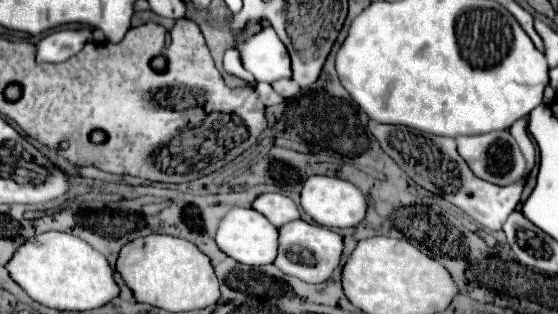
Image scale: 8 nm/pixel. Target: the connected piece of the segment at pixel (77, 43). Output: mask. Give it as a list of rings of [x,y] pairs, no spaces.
[[[91,28],[51,32],[37,44],[37,62],[65,62],[93,38]]]

